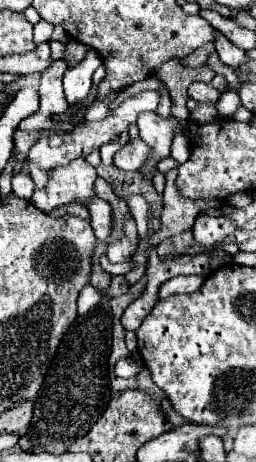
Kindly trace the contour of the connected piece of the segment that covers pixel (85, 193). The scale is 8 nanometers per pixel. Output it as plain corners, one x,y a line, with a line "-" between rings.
80,158
76,162
70,162
70,166
60,166
58,170
50,172
48,186
36,190
30,202
46,214
70,202
86,204
96,196
94,180
96,170
84,158

